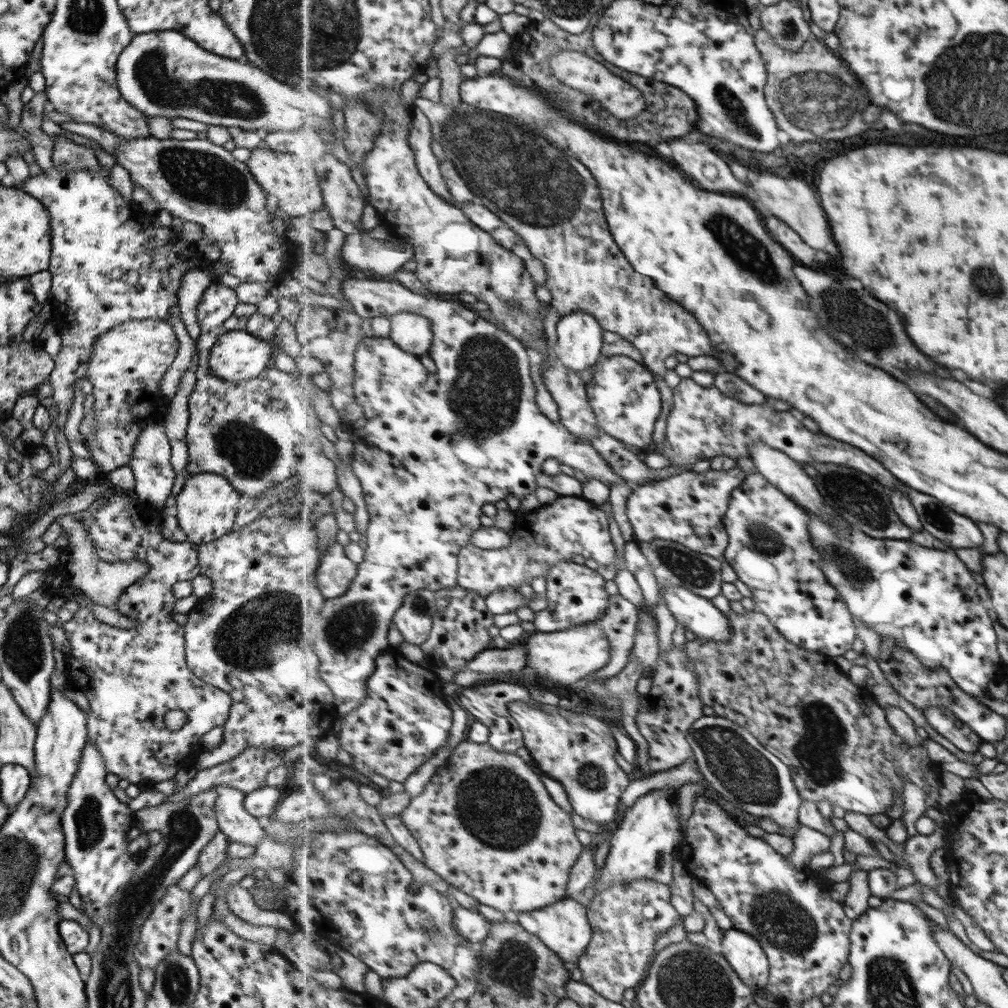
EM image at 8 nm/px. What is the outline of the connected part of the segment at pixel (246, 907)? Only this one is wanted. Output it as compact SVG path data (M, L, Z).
M235 885L225 887L225 905L238 919L253 926L284 928L291 933L299 932L295 919L280 911L264 911L251 899L250 890Z

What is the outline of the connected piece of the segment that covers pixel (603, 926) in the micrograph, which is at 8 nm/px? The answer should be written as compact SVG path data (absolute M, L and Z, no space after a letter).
M648 878L614 884L595 895L587 903L593 936L586 953L580 956L578 962L582 981L605 998L618 1003L625 996L625 988L636 990L648 977L657 954L655 944L659 936L682 917L671 901L670 885Z

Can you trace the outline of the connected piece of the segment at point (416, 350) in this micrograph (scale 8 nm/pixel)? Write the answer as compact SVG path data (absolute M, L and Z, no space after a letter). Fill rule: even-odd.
M405 311L394 314L390 319L392 322L390 338L405 349L405 352L421 355L427 353L433 346L433 324L426 316Z

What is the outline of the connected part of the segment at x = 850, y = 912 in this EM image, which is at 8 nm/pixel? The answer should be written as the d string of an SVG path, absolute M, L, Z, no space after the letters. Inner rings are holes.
M861 868L851 872L851 878L848 880L851 885L850 890L843 902L848 918L859 919L870 910L869 898L872 892L870 891L869 873L870 871Z

